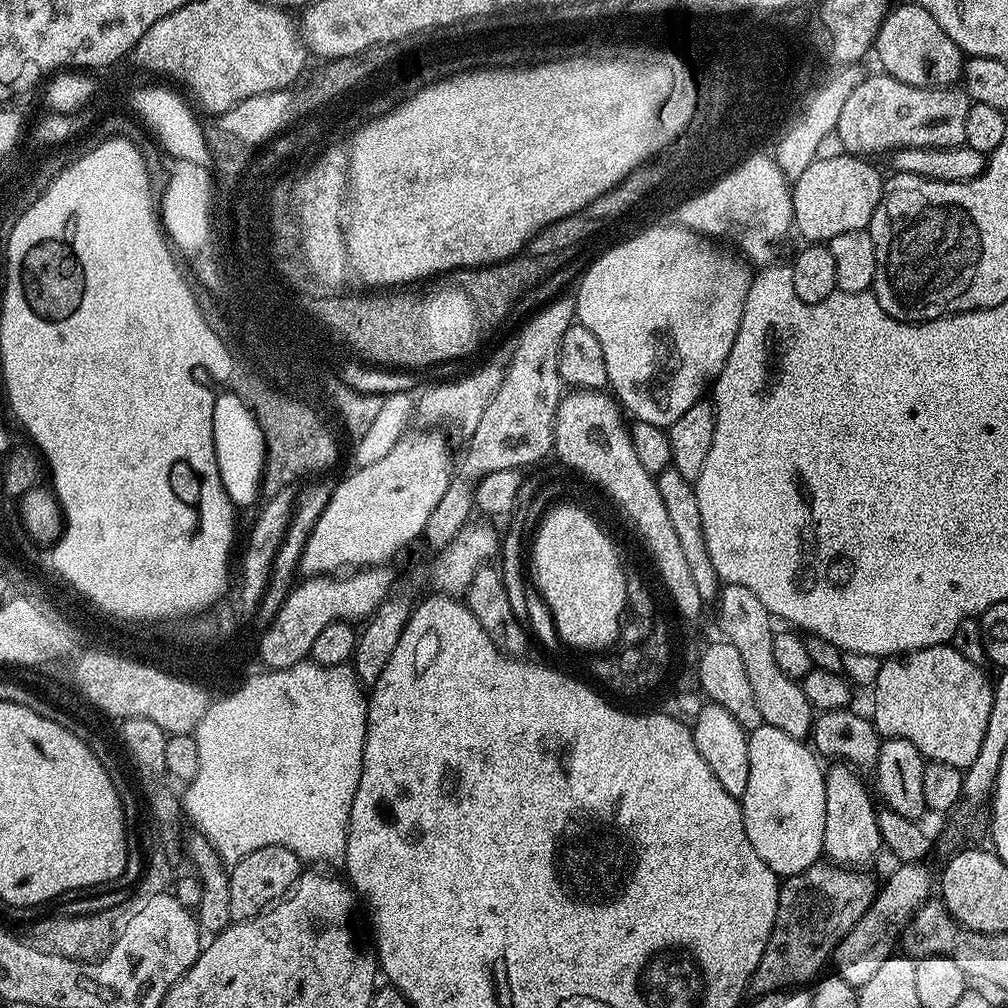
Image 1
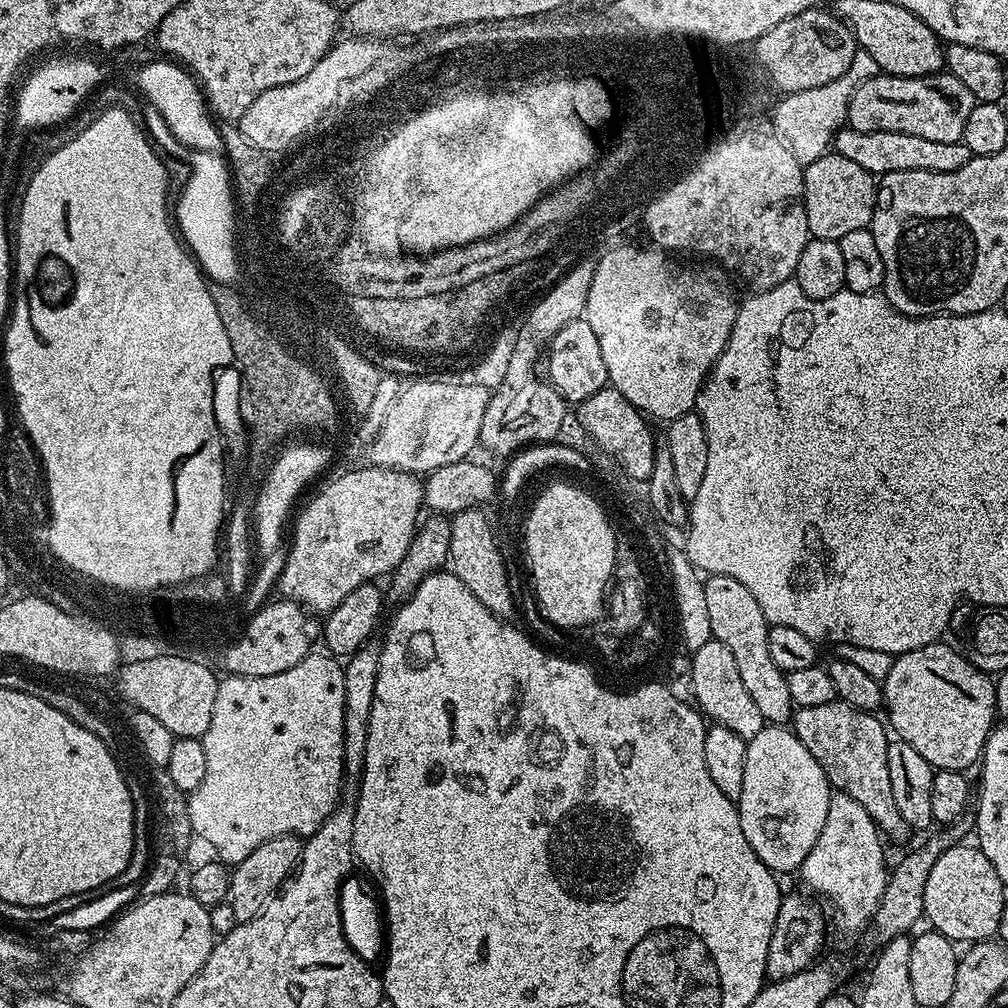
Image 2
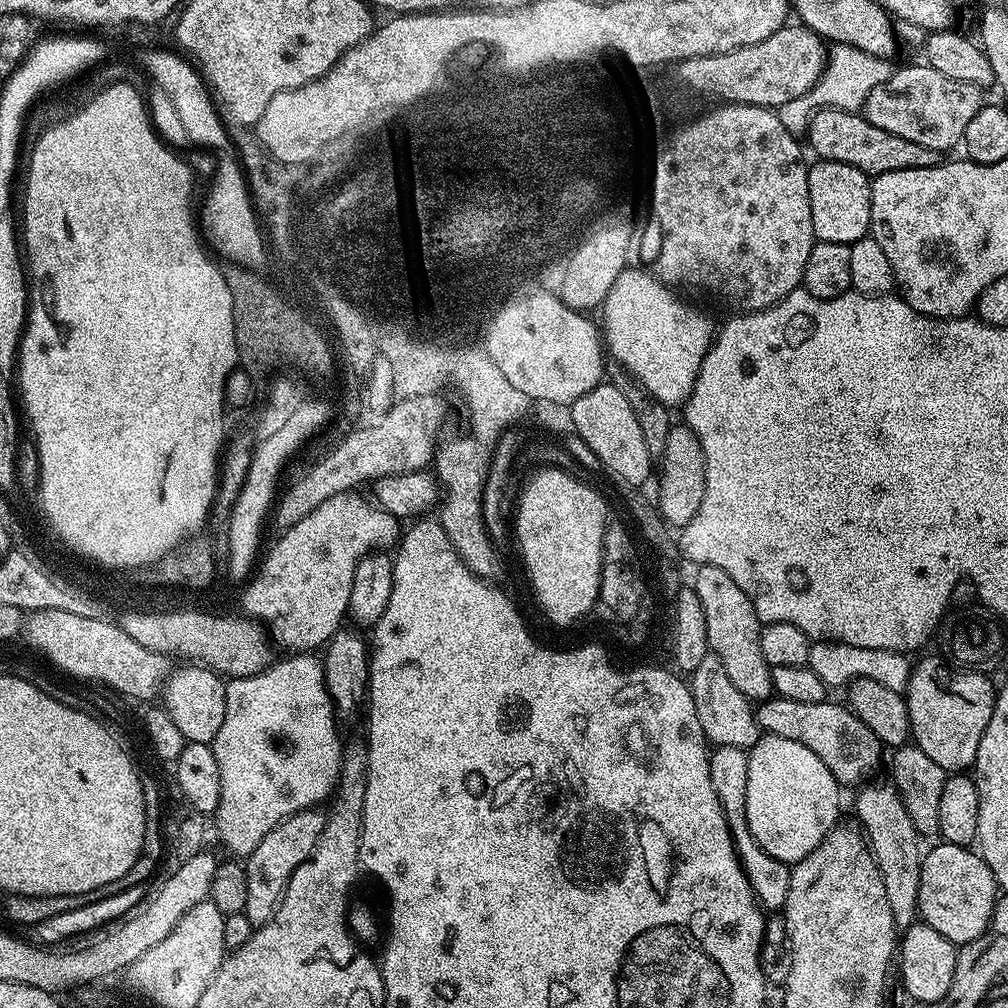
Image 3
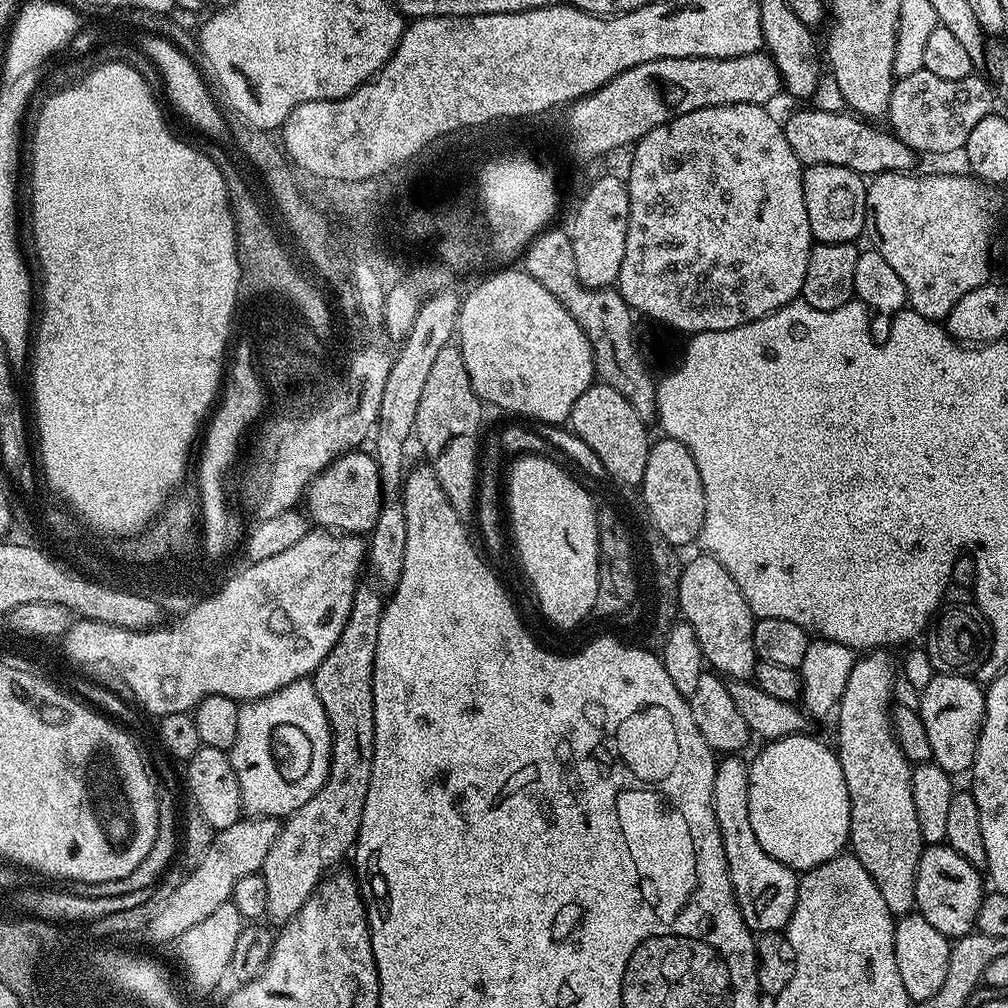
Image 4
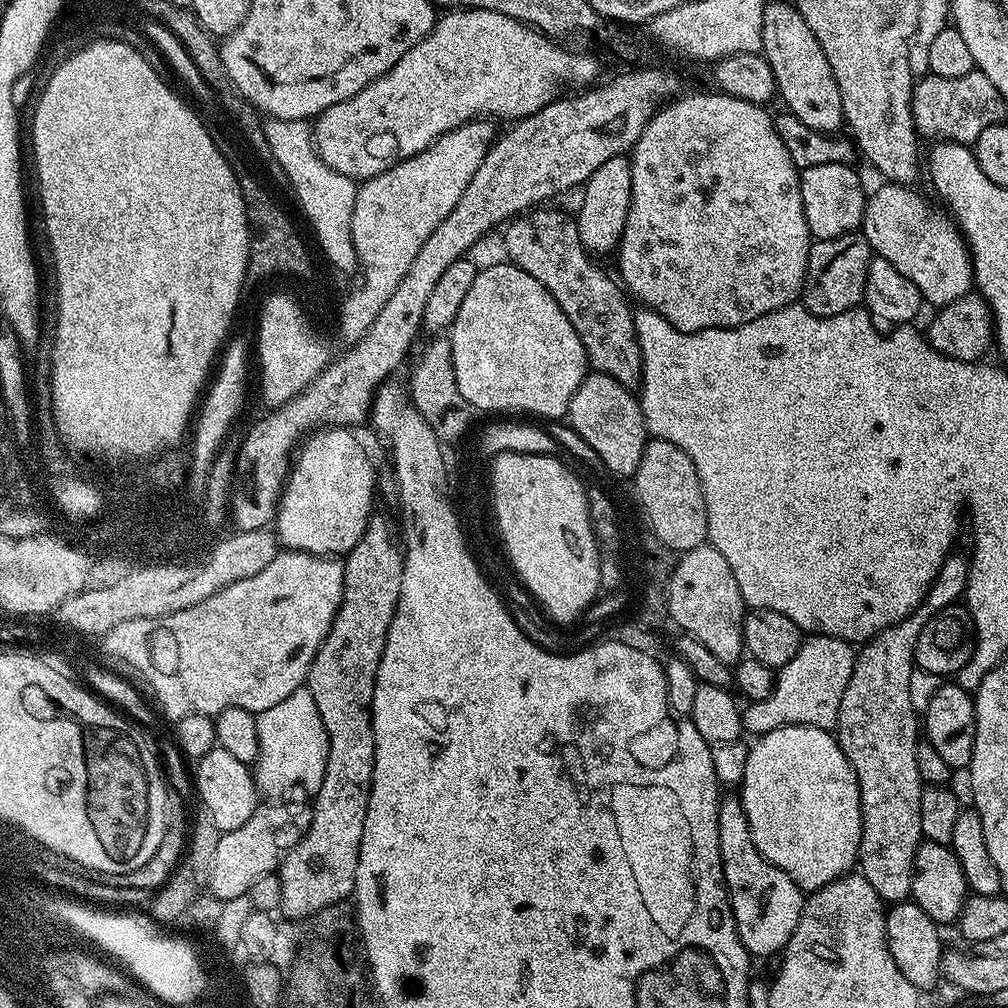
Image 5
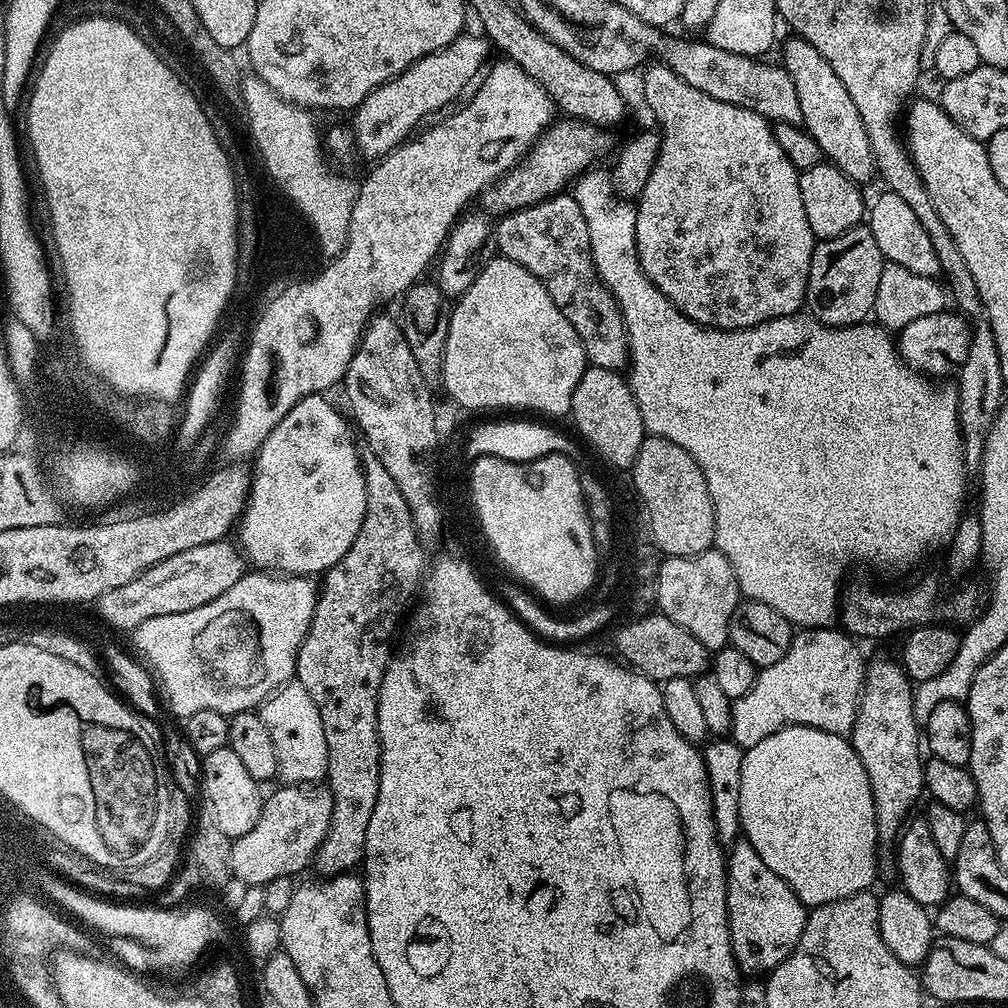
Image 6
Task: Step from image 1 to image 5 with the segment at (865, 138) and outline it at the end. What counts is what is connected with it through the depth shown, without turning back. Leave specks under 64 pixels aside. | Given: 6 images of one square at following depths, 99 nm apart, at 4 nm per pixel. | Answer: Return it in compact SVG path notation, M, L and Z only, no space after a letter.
M975 70L962 78L942 78L925 74L915 81L912 89L913 126L921 137L929 136L929 141L932 142L975 145L978 134L982 134L986 126L994 126L1005 119L1004 112L1006 106L1002 102L1002 94L994 90L994 82L990 82L986 74Z

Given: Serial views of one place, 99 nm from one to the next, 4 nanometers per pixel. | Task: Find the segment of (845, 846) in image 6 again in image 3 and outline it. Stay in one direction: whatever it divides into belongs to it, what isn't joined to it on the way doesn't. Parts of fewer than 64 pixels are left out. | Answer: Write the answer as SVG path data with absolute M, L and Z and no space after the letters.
M767 734L761 735L758 743L748 752L749 772L746 773L746 822L750 834L770 854L770 858L781 860L789 866L797 864L814 846L826 838L826 834L841 819L840 792L842 786L826 770L826 762L814 754L802 742L790 742L790 738L778 738Z

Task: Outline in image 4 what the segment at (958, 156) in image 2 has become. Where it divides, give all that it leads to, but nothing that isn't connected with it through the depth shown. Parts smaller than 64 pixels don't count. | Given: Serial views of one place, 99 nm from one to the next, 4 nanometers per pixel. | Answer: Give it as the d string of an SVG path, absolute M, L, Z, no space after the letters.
M804 106L801 112L792 112L788 120L783 121L786 142L790 142L790 150L800 160L801 165L809 164L829 164L830 166L846 166L850 170L860 173L865 178L880 175L881 172L907 172L911 173L912 168L918 160L918 153L906 142L902 142L898 137L893 136L891 131L875 128L875 123L861 118L851 111L841 110L838 112L828 112L824 108L815 106Z

